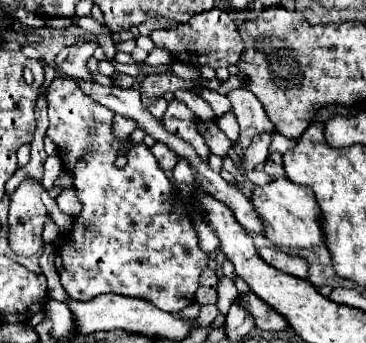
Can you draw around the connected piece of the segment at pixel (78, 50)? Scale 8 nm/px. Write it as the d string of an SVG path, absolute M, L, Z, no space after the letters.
M77 43L71 47L65 47L57 57L55 57L55 65L59 71L63 71L69 77L89 77L87 73L87 59L93 55L93 51L97 49L97 43Z

